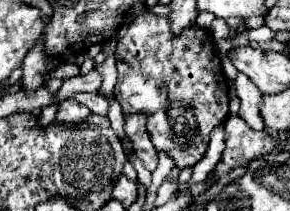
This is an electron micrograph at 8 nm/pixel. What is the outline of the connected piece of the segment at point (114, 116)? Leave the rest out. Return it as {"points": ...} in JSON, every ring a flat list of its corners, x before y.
{"points":[[111,93,111,95,105,95,105,97,107,97,107,101,109,101,109,113,107,113,107,117,109,117,109,121,111,121,113,131,121,137,121,135,125,135,125,131,123,131,123,123,125,123,125,119,123,119,121,105,117,103,117,99,115,99,113,93]]}

